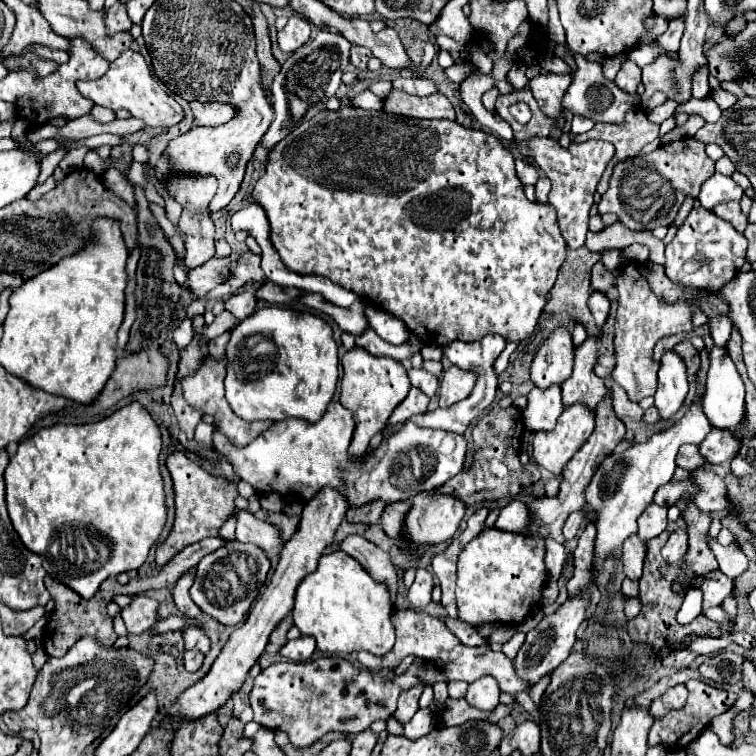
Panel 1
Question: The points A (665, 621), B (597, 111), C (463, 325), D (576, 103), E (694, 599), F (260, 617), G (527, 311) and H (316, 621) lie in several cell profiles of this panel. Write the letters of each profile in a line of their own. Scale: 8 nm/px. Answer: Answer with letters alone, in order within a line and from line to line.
A
B D
C G
E
F
H

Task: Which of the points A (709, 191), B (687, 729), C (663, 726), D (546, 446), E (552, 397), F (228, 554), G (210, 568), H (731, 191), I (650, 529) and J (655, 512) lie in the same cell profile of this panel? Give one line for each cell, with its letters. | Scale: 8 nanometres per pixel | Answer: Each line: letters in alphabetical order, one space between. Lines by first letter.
A H
B C
D
E
F G
I J

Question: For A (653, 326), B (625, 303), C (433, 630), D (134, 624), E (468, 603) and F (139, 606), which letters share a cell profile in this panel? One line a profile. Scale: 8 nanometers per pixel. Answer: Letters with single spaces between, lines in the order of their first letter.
A B
C
D F
E

